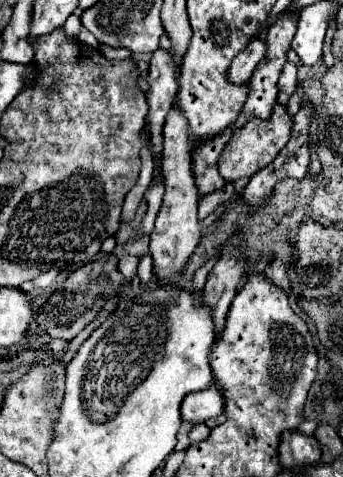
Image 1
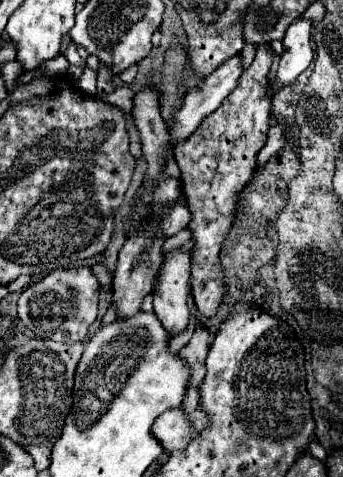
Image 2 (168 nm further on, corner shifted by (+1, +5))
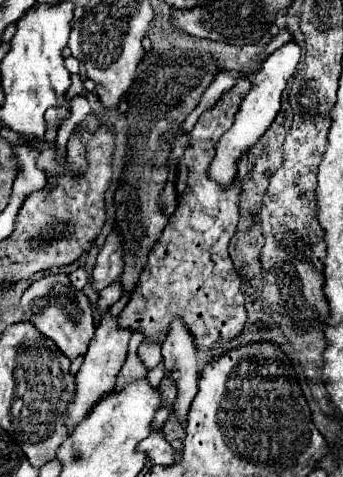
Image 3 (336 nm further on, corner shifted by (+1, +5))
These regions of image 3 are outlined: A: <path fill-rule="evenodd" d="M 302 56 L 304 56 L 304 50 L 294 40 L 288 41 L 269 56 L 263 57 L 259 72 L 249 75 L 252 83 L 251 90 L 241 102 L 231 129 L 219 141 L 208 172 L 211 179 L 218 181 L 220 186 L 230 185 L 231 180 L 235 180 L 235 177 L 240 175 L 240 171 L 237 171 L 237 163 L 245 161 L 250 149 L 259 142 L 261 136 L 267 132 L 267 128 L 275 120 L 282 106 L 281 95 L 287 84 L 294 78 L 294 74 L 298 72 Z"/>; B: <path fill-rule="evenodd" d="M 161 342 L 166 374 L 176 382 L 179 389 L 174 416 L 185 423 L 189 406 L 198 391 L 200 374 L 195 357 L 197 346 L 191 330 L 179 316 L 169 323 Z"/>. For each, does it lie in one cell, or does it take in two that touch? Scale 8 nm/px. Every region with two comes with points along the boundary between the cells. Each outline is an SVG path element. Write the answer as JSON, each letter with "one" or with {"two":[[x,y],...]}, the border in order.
{"A":"one","B":"one"}

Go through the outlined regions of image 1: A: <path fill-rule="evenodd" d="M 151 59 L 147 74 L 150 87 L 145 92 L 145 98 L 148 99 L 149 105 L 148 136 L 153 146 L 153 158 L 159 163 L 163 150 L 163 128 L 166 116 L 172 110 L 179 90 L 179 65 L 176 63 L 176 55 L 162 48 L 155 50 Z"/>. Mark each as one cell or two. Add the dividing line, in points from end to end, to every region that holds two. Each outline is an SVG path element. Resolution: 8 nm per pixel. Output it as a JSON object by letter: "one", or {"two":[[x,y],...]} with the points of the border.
{"A":"one"}

